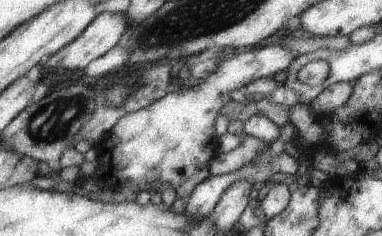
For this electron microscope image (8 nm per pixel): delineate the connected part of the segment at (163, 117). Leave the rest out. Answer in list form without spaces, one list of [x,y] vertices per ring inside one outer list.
[[[272,44],[271,46],[262,46],[262,48],[250,48],[247,52],[240,52],[238,56],[226,54],[222,56],[220,61],[218,62],[218,68],[216,68],[216,72],[212,72],[212,74],[208,74],[204,80],[202,80],[199,84],[192,86],[190,88],[186,87],[176,87],[170,90],[169,93],[164,94],[163,98],[148,104],[145,108],[124,114],[121,118],[116,120],[116,123],[112,128],[110,128],[109,132],[104,134],[103,138],[97,144],[97,161],[98,168],[94,170],[94,173],[90,174],[90,179],[96,184],[96,186],[100,186],[101,189],[109,189],[109,190],[132,190],[135,194],[137,192],[149,191],[152,192],[154,189],[150,189],[149,183],[155,180],[160,181],[160,186],[170,187],[174,190],[176,198],[186,200],[187,196],[190,196],[192,192],[192,188],[196,188],[200,182],[204,182],[204,180],[208,180],[210,178],[210,162],[212,158],[214,158],[217,154],[217,138],[214,131],[214,122],[217,116],[219,116],[220,108],[226,104],[226,102],[230,102],[230,97],[228,93],[234,89],[240,89],[242,86],[248,84],[248,82],[252,82],[252,80],[257,80],[258,78],[264,77],[273,77],[275,73],[281,72],[285,70],[290,65],[290,62],[294,58],[297,58],[296,54],[292,54],[292,52],[288,52],[282,44]]]

